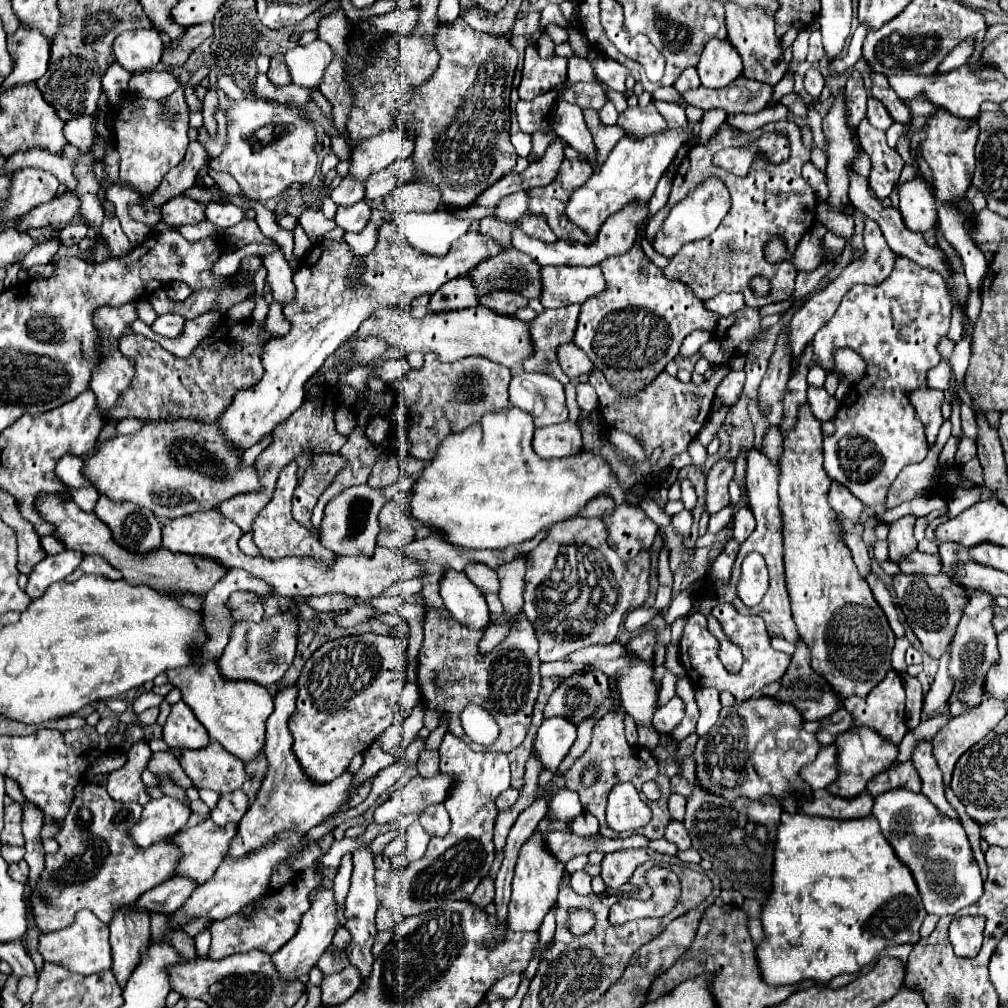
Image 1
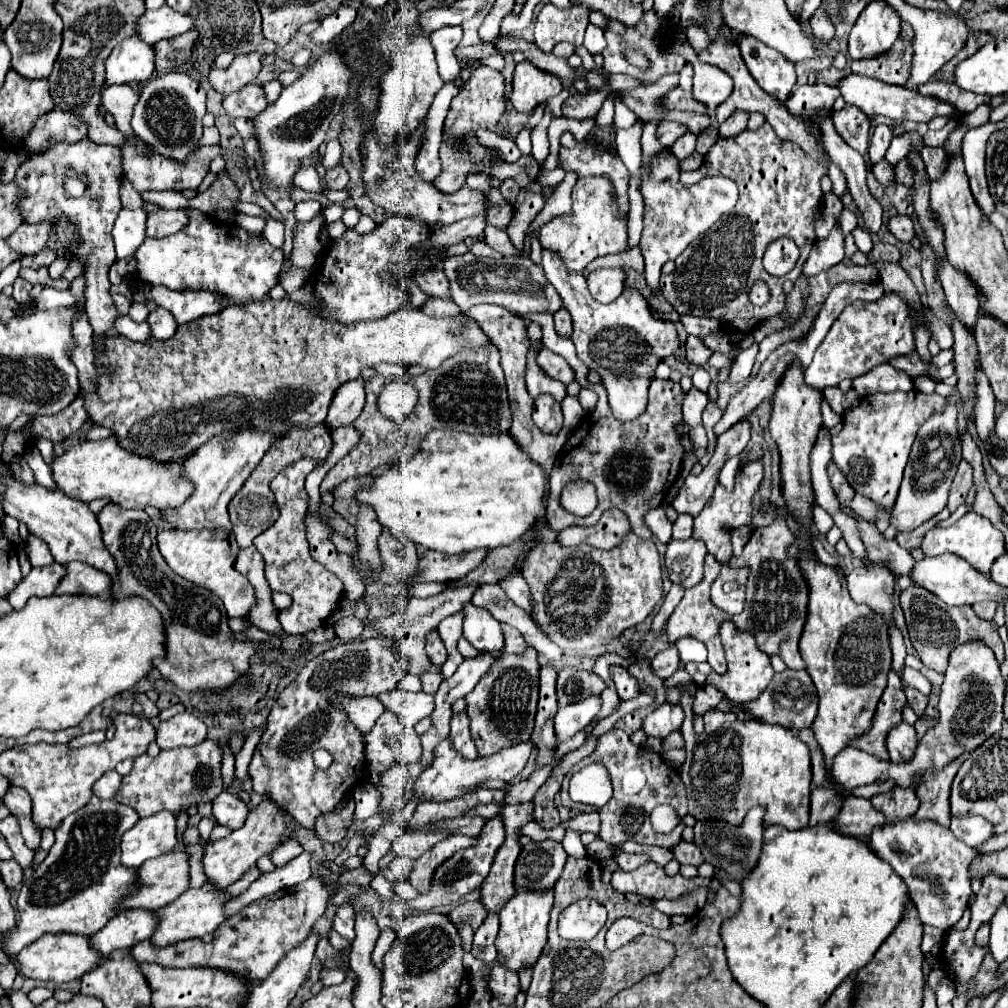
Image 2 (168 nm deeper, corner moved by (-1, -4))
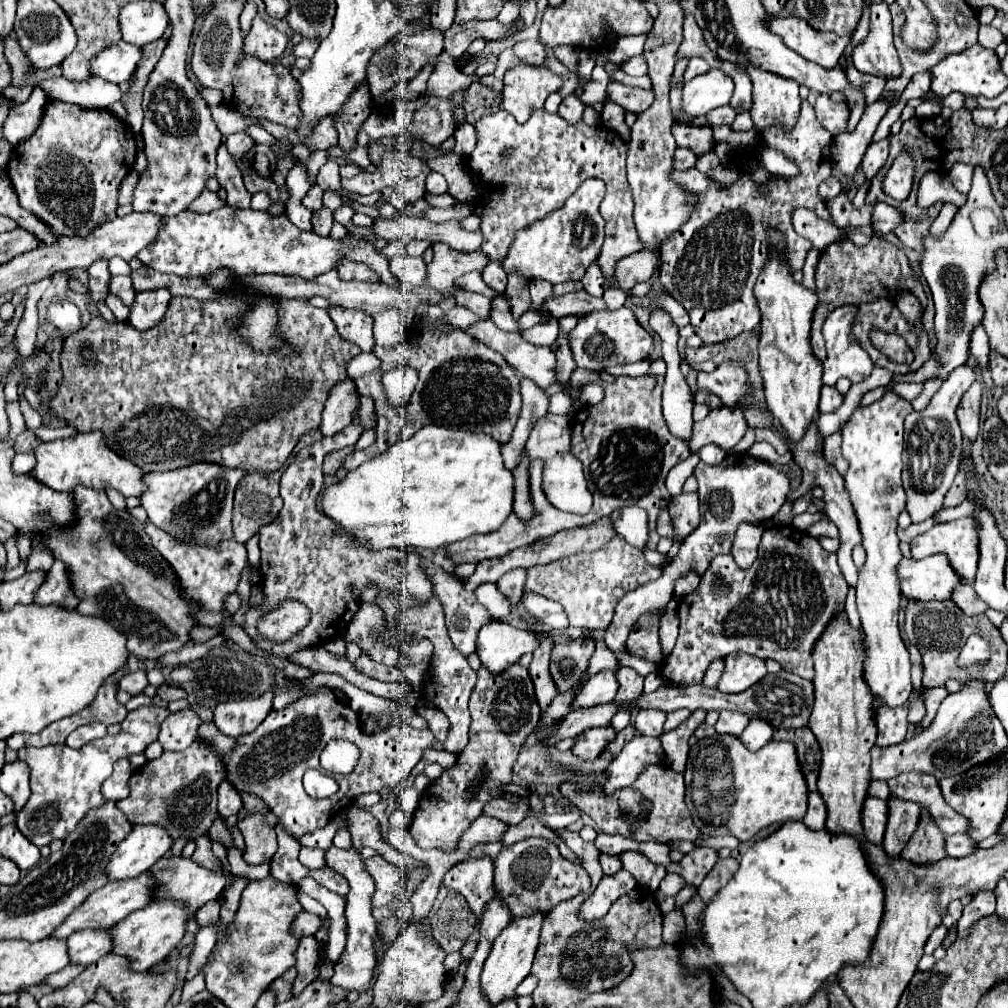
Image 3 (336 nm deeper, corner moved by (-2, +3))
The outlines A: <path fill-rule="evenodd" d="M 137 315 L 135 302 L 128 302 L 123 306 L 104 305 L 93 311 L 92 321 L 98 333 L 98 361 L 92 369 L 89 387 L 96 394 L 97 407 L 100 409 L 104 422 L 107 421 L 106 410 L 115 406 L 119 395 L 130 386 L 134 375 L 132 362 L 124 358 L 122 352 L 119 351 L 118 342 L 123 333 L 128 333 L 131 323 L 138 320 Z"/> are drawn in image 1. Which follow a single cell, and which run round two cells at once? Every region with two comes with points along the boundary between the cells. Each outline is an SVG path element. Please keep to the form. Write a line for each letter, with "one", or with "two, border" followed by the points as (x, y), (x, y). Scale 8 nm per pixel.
A: one

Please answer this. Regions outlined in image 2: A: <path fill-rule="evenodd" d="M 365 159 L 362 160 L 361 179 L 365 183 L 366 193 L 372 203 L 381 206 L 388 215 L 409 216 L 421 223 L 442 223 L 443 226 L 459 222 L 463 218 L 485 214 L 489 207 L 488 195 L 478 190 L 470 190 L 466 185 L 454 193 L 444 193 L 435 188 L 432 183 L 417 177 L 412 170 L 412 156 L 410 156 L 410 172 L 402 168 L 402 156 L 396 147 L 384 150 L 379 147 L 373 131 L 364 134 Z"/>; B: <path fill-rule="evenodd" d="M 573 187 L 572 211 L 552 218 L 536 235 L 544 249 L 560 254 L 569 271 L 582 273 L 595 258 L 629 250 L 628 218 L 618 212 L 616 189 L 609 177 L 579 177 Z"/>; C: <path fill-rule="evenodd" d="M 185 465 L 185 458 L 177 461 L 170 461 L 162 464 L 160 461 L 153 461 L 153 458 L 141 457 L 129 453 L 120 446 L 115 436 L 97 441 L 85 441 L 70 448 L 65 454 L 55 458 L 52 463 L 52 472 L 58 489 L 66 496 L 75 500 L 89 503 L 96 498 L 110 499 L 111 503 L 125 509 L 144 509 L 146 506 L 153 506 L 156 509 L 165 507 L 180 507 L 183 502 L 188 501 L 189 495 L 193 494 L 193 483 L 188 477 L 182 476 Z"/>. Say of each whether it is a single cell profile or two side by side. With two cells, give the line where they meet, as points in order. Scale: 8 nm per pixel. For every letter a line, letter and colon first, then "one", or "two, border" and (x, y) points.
A: one
B: one
C: one

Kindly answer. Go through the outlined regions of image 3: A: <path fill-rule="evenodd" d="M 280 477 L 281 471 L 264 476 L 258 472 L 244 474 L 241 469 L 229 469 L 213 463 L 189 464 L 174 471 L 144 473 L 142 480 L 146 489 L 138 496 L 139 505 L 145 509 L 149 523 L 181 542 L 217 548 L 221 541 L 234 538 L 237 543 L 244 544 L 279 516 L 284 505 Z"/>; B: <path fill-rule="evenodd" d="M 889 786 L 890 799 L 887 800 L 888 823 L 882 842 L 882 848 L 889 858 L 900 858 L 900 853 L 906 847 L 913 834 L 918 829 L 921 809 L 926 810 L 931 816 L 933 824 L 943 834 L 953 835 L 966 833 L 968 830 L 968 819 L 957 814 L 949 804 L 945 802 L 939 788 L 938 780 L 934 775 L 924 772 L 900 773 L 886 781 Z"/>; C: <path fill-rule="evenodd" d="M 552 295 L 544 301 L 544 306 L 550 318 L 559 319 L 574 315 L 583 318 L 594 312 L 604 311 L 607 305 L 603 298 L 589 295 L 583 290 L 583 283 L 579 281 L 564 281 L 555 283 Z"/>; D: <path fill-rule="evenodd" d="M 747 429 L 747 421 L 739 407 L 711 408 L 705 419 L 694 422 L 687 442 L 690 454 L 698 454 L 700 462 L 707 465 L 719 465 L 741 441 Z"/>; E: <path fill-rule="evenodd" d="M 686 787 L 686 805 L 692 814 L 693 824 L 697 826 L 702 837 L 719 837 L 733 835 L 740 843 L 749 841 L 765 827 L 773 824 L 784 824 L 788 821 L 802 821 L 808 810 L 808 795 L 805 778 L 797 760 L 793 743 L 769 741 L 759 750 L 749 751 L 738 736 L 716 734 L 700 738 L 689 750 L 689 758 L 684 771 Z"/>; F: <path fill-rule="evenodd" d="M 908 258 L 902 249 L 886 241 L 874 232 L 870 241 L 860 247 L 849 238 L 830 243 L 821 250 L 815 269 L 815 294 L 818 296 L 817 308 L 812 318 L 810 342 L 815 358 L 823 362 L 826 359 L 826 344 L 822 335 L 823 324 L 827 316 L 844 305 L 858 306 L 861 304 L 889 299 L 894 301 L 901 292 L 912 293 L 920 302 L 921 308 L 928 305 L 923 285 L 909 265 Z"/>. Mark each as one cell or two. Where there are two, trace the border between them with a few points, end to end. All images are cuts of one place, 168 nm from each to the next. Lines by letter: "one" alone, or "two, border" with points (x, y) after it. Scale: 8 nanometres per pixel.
A: two, border (244, 474), (237, 483), (233, 493), (231, 526), (234, 537)
B: two, border (890, 798), (911, 800), (920, 809)
C: two, border (582, 289), (566, 293), (551, 296)
D: two, border (698, 453), (709, 443), (719, 446), (728, 453)
E: one
F: one

